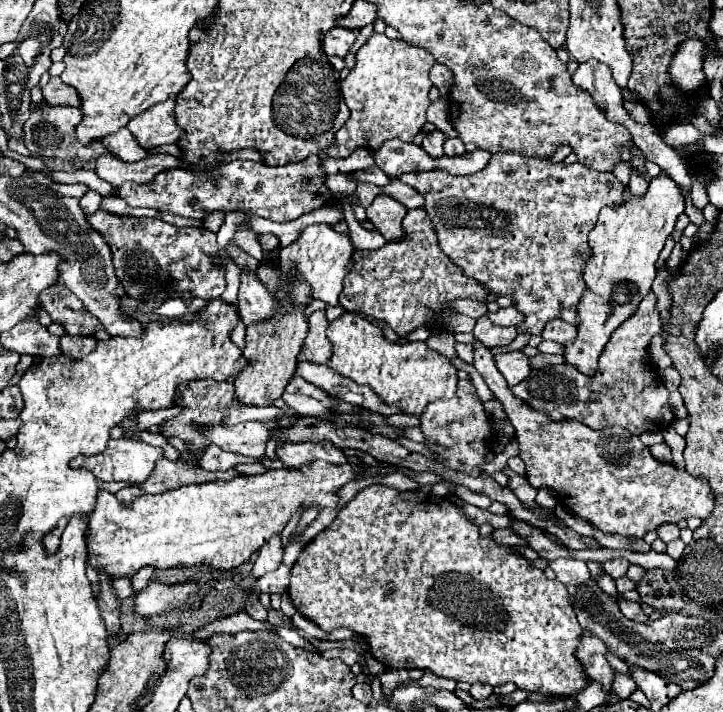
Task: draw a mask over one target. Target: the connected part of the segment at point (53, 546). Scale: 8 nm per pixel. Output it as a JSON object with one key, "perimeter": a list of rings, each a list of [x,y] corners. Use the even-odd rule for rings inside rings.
{"perimeter":[[[61,520],[61,522],[59,522],[59,526],[55,528],[55,532],[51,532],[51,534],[47,534],[47,536],[45,536],[45,540],[43,540],[43,542],[45,542],[47,550],[51,550],[51,552],[55,552],[55,550],[57,550],[57,546],[59,546],[59,534],[63,532],[63,526],[65,526],[65,524],[67,524],[67,522],[63,522],[63,520]]]}

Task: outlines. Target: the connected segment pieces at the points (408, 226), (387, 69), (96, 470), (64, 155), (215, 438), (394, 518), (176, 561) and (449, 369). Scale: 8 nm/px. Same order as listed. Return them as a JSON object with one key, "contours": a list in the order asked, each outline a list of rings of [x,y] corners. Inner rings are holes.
{"contours":[[[[423,208],[409,210],[407,216],[403,218],[403,226],[407,236],[399,242],[385,242],[383,248],[379,250],[357,250],[355,252],[355,266],[349,270],[349,274],[343,280],[343,290],[339,294],[339,304],[349,310],[349,312],[363,312],[369,314],[381,322],[387,322],[397,336],[405,338],[413,330],[425,326],[429,330],[439,330],[443,328],[443,320],[455,312],[453,302],[457,298],[471,298],[485,302],[489,296],[489,288],[481,282],[475,282],[463,274],[463,270],[443,254],[437,242],[437,234],[431,226],[431,220],[427,218],[427,212]]],[[[373,32],[355,58],[355,68],[341,82],[341,94],[351,110],[351,118],[337,132],[335,144],[323,152],[325,156],[347,158],[355,148],[377,150],[391,138],[413,142],[415,134],[427,122],[425,110],[431,104],[427,92],[433,86],[429,80],[429,70],[435,60],[425,48]]],[[[121,438],[111,440],[107,450],[93,456],[77,456],[71,460],[73,468],[87,468],[99,480],[125,480],[125,482],[145,482],[155,466],[163,458],[161,448],[145,444],[141,438]]],[[[45,106],[43,110],[37,110],[31,114],[31,118],[25,122],[25,146],[33,156],[43,158],[61,158],[61,160],[93,160],[103,154],[111,154],[101,140],[93,140],[89,146],[83,146],[75,140],[75,126],[83,120],[83,114],[79,108],[69,106]]],[[[247,422],[237,426],[203,426],[199,434],[207,438],[211,444],[217,444],[225,452],[235,452],[251,458],[261,458],[265,454],[265,444],[269,440],[269,430],[277,424],[259,424]]],[[[373,484],[365,490],[361,490],[341,512],[339,516],[327,526],[323,532],[319,532],[299,554],[297,562],[291,570],[291,584],[289,584],[289,598],[297,612],[313,620],[317,626],[321,626],[325,632],[333,632],[339,626],[347,626],[355,632],[359,632],[371,648],[371,656],[377,658],[381,664],[389,668],[421,668],[429,670],[437,676],[451,678],[455,682],[487,682],[491,686],[501,686],[507,682],[513,682],[517,688],[527,692],[539,692],[539,694],[557,694],[557,696],[573,696],[579,690],[587,688],[591,684],[591,678],[587,676],[581,660],[577,658],[577,648],[581,644],[583,630],[575,618],[575,612],[571,610],[567,590],[561,582],[549,580],[543,570],[533,568],[525,558],[519,554],[513,554],[509,546],[499,546],[491,540],[491,536],[481,538],[479,528],[471,524],[461,510],[451,504],[447,498],[439,498],[435,494],[427,492],[397,492],[387,486]],[[391,590],[389,596],[385,592]]],[[[351,458],[347,464],[335,466],[329,462],[313,462],[303,466],[301,470],[269,470],[263,476],[243,476],[231,482],[205,482],[205,484],[191,484],[179,486],[175,490],[163,494],[143,494],[131,506],[123,506],[117,498],[107,492],[99,490],[97,504],[89,516],[87,526],[87,546],[89,546],[89,564],[95,570],[105,570],[111,578],[119,576],[133,576],[139,568],[153,564],[157,568],[171,568],[171,566],[197,566],[209,564],[213,568],[229,570],[241,566],[255,550],[259,550],[273,534],[281,534],[289,518],[297,512],[301,504],[311,506],[317,504],[321,508],[333,508],[337,498],[335,490],[341,488],[345,482],[359,478],[353,472],[353,464],[363,462],[359,458]]],[[[349,312],[329,324],[327,338],[333,346],[327,366],[357,384],[369,386],[387,406],[399,408],[403,414],[421,416],[429,402],[455,396],[457,370],[443,354],[427,348],[425,342],[387,342],[379,326]]]]}

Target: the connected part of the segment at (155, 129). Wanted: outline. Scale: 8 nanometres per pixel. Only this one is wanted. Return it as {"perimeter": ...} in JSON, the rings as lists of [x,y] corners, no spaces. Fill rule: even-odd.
{"perimeter":[[[167,98],[165,102],[159,102],[129,120],[127,128],[145,150],[173,144],[183,136],[183,128],[177,124],[173,108],[175,98]]]}

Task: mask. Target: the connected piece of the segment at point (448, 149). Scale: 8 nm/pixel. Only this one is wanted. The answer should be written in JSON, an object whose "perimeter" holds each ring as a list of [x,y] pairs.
{"perimeter":[[[447,138],[447,140],[445,140],[445,154],[447,154],[447,156],[465,154],[465,144],[463,144],[459,138]]]}

